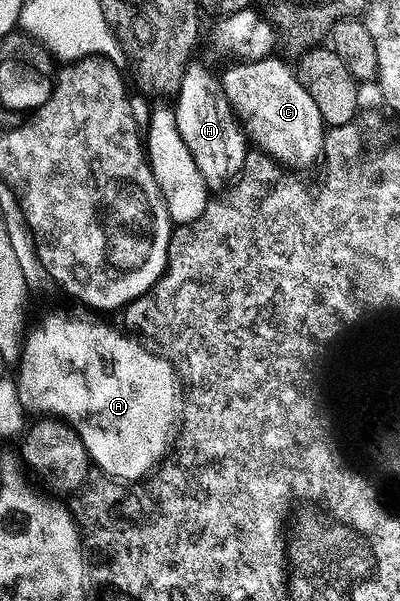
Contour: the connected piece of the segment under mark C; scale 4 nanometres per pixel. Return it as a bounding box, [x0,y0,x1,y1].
[220,55,324,171]

